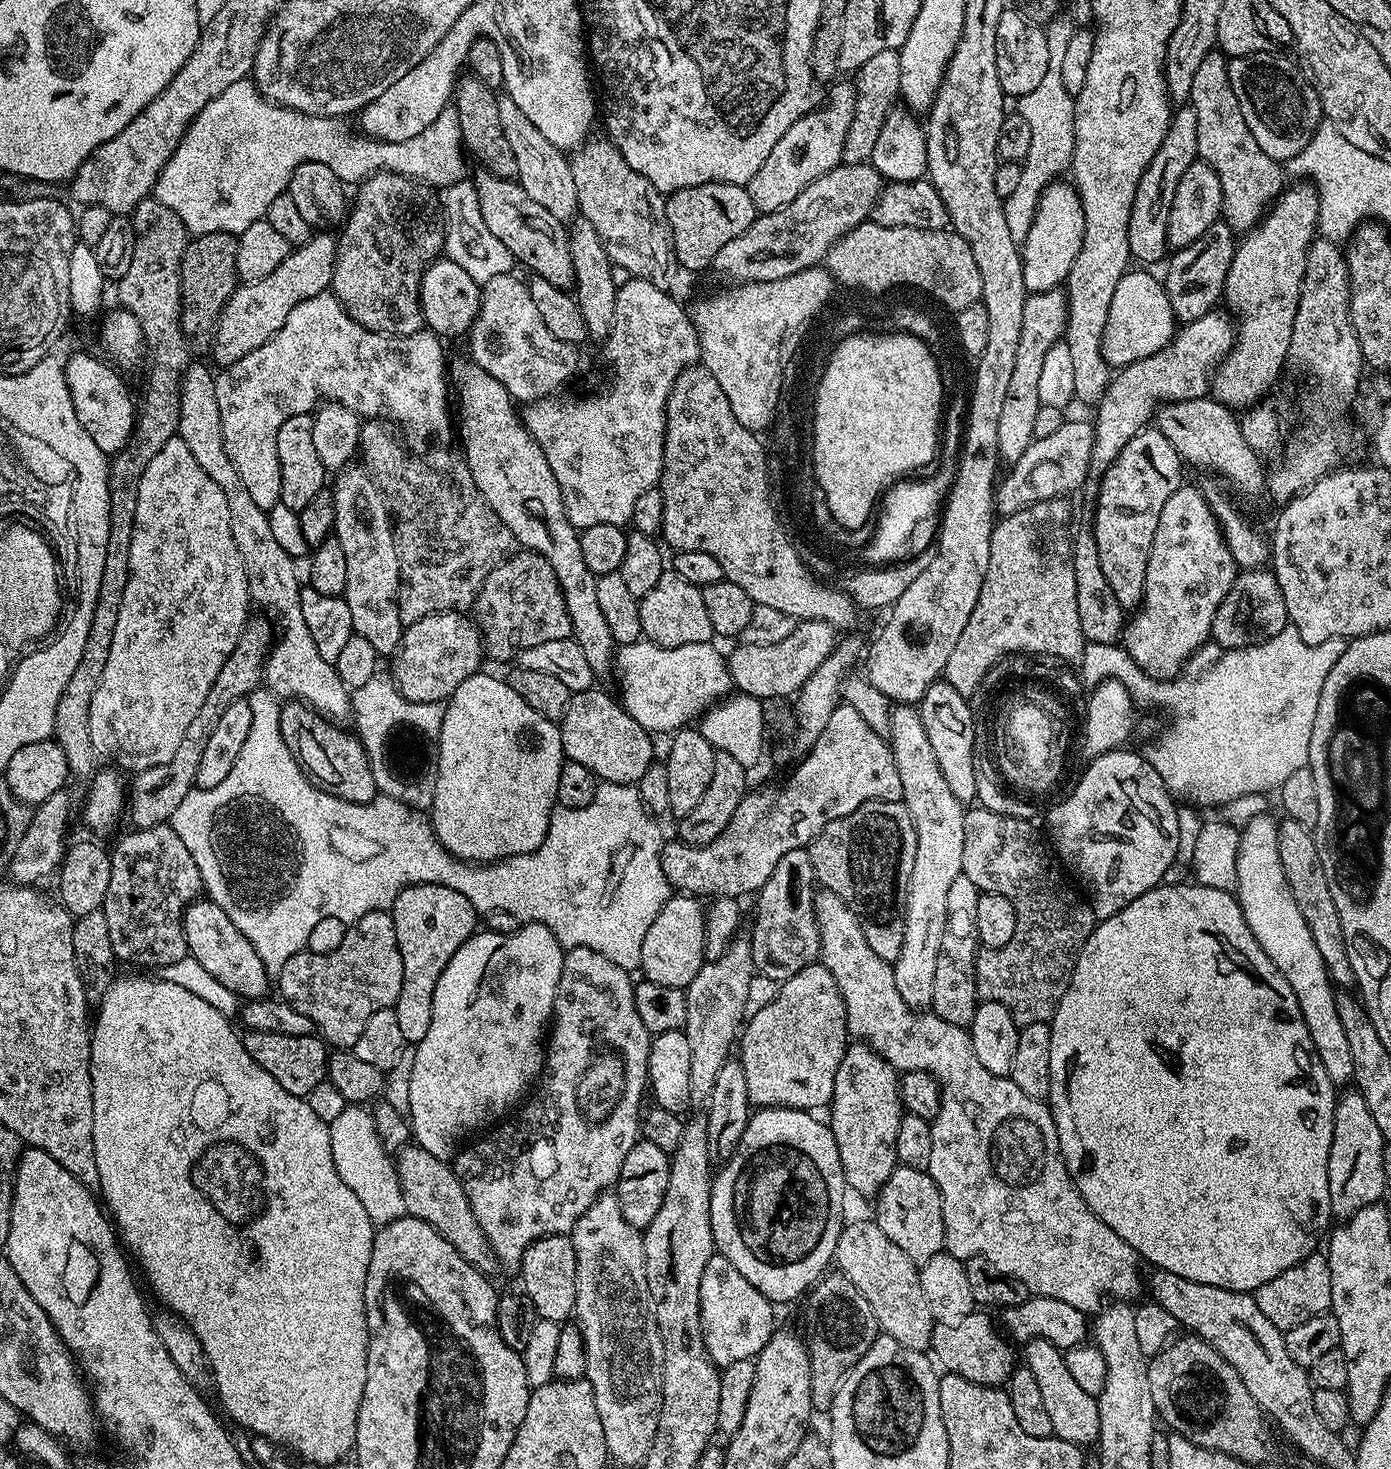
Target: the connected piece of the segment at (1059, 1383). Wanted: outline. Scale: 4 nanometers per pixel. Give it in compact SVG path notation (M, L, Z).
M1030 1340L1023 1348L1022 1364L1034 1373L1034 1378L1038 1382L1050 1417L1052 1435L1071 1444L1095 1445L1100 1439L1097 1397L1086 1394L1086 1390L1078 1386L1077 1380L1072 1377L1070 1369L1066 1366L1064 1352L1054 1347L1048 1340Z

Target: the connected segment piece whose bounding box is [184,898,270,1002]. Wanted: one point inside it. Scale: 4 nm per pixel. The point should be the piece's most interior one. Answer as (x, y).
(216, 944)

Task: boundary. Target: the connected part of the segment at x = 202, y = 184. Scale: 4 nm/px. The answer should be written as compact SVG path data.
M251 79L239 80L234 82L234 86L222 90L214 102L207 104L196 115L195 122L180 139L180 144L158 178L155 199L160 200L162 206L170 206L170 210L182 218L192 236L215 232L239 234L246 230L246 226L254 226L254 222L267 217L270 202L274 202L278 194L288 191L290 178L302 162L322 162L330 166L345 186L359 185L376 172L397 172L429 186L449 186L465 179L466 149L455 107L444 108L436 121L422 130L422 134L414 134L414 138L406 138L406 142L373 140L355 131L352 133L344 124L347 123L340 118L307 116L292 108L281 108L266 99Z

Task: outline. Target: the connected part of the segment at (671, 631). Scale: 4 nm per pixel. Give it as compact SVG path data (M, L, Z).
M675 574L664 575L650 594L639 597L643 635L667 648L709 643L714 633L700 590L698 585L686 582L686 578Z

